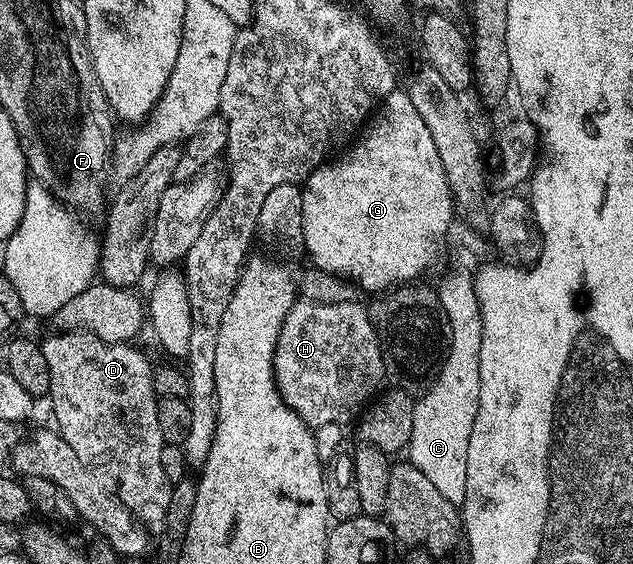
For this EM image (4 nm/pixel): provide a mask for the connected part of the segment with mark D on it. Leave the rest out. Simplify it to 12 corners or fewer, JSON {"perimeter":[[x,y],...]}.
{"perimeter":[[43,338],[55,428],[145,527],[166,517],[152,365]]}

